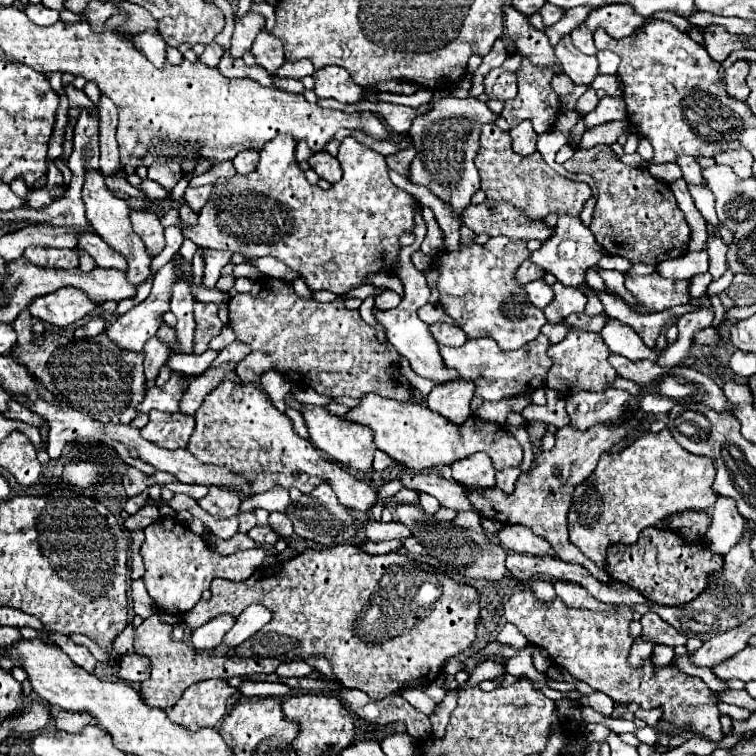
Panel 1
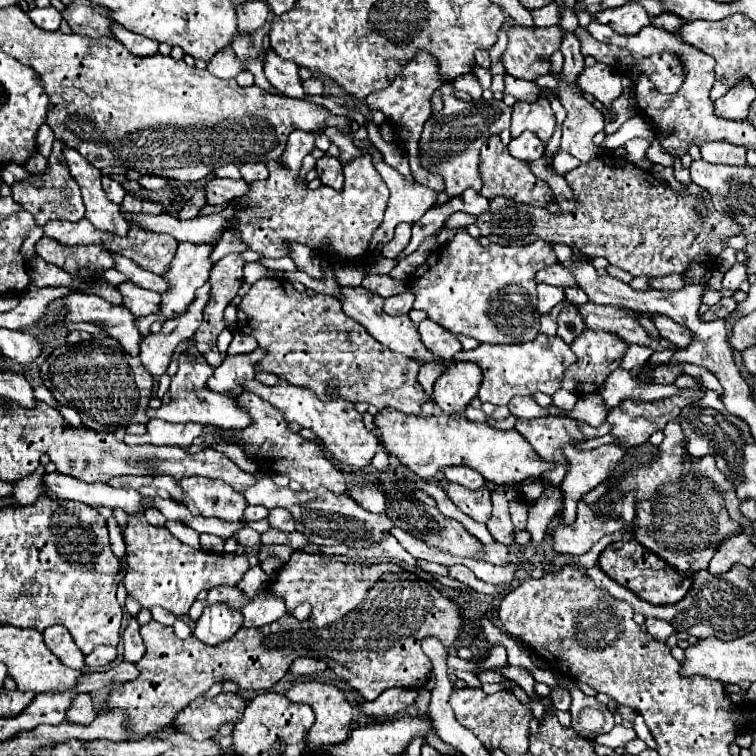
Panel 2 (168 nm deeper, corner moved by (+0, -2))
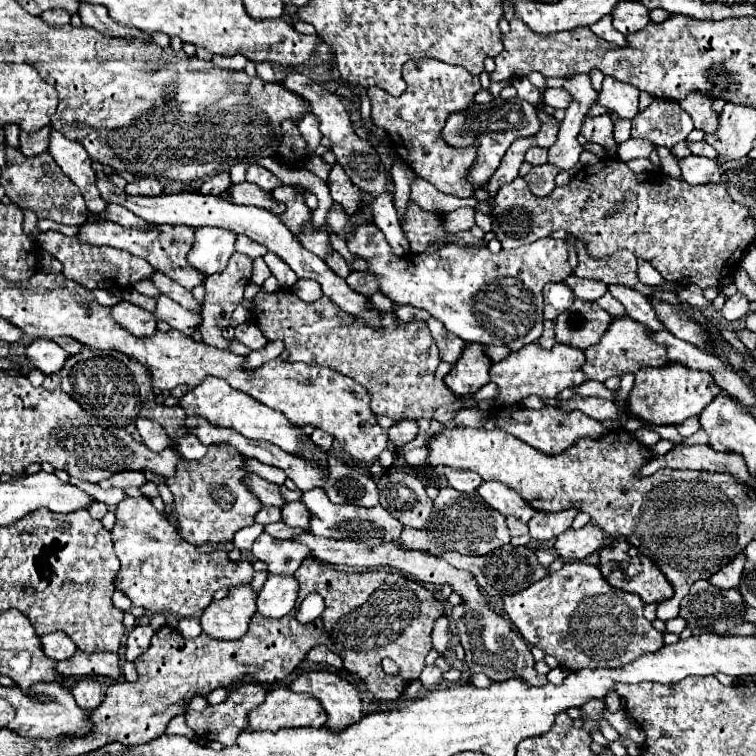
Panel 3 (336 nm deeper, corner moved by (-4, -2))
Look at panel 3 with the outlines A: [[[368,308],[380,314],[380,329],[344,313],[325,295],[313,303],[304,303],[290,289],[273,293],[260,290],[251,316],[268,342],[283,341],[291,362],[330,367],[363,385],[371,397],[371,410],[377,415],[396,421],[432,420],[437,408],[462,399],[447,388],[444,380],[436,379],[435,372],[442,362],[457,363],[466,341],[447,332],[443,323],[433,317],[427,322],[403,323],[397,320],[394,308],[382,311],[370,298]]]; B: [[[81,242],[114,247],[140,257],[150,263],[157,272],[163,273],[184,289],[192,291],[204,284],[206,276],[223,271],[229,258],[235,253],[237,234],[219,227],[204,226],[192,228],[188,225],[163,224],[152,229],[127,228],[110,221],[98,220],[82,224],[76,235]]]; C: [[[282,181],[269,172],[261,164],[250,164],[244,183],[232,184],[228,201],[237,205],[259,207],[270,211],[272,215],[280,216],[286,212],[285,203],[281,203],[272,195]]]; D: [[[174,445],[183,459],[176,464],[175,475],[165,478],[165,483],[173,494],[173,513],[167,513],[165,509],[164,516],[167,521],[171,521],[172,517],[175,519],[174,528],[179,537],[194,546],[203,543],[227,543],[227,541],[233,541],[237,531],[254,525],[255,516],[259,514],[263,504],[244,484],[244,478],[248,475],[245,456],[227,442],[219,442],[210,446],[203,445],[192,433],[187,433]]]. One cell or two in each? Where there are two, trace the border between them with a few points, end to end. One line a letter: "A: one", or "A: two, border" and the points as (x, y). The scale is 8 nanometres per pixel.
A: two, border (427, 322), (428, 331), (434, 340), (442, 361)
B: two, border (196, 228), (194, 230), (194, 243), (186, 259), (206, 275)
C: two, border (246, 180), (254, 182), (271, 193)
D: two, border (209, 446), (204, 455), (198, 459), (183, 459)

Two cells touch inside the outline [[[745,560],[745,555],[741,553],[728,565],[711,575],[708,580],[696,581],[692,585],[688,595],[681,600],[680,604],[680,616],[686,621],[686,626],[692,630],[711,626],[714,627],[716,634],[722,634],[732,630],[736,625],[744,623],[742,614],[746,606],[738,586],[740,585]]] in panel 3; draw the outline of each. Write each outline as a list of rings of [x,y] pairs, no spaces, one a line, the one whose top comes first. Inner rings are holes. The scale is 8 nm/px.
[[[743,553],[735,557],[728,565],[711,575],[711,578],[708,579],[710,585],[718,589],[738,588],[745,560],[746,557]]]
[[[700,580],[681,600],[680,616],[692,630],[711,626],[716,634],[722,634],[744,623],[742,614],[745,608],[739,588],[718,589],[708,580]]]

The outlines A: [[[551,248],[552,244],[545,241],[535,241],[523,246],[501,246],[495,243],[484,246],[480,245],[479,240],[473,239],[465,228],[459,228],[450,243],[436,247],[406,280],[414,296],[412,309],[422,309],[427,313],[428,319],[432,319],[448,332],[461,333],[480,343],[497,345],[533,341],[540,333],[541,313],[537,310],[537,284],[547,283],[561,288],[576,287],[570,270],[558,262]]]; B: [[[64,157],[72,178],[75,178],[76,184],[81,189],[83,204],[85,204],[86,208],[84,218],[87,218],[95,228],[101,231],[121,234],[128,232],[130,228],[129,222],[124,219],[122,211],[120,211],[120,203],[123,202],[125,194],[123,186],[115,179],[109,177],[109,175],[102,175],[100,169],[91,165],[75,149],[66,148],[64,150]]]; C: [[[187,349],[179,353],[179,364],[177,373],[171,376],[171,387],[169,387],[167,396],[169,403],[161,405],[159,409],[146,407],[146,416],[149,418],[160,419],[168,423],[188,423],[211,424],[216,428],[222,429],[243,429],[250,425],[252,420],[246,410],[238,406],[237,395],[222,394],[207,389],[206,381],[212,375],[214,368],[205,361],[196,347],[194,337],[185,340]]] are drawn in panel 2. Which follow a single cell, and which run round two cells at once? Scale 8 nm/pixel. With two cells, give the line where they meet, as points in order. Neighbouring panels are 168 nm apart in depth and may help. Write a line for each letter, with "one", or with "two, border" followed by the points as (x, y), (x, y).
A: two, border (558, 262), (541, 268), (533, 277), (537, 283)
B: two, border (102, 175), (100, 181), (103, 192), (109, 199), (119, 204)
C: one

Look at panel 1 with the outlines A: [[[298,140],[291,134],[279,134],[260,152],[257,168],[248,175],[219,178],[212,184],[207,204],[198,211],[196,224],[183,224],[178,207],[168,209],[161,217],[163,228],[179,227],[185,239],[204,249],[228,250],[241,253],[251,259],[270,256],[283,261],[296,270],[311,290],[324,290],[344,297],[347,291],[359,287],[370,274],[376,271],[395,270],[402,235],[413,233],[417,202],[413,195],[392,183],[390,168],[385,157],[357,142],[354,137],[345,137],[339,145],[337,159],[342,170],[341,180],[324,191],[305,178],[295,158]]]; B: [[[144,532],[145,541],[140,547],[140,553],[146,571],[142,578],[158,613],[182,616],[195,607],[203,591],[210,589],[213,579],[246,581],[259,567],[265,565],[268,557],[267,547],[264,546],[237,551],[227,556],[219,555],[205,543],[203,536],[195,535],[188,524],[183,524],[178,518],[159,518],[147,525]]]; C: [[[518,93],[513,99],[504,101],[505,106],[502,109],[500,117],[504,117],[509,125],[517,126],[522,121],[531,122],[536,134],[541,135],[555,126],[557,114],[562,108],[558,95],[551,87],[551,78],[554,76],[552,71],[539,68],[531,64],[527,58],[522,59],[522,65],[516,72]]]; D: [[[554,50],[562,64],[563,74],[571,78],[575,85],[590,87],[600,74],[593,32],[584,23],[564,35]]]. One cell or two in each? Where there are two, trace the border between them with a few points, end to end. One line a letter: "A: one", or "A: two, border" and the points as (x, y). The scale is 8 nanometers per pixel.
A: one
B: one
C: one
D: two, border (570, 34), (571, 41), (580, 50), (595, 56)

